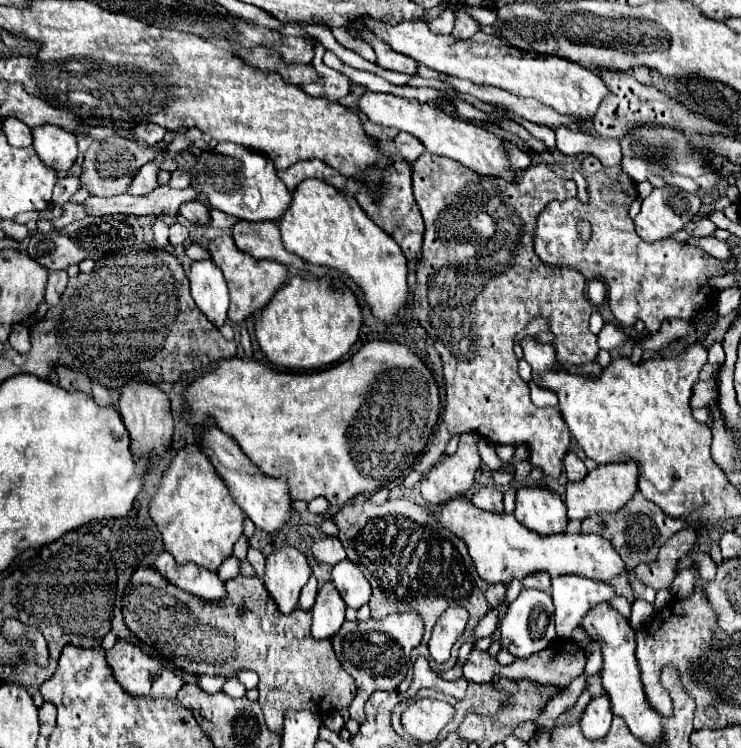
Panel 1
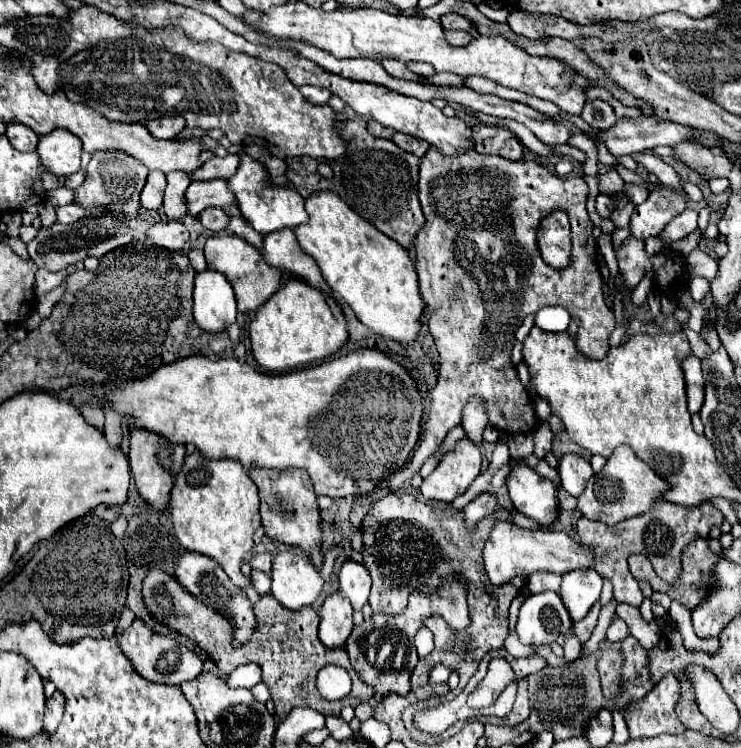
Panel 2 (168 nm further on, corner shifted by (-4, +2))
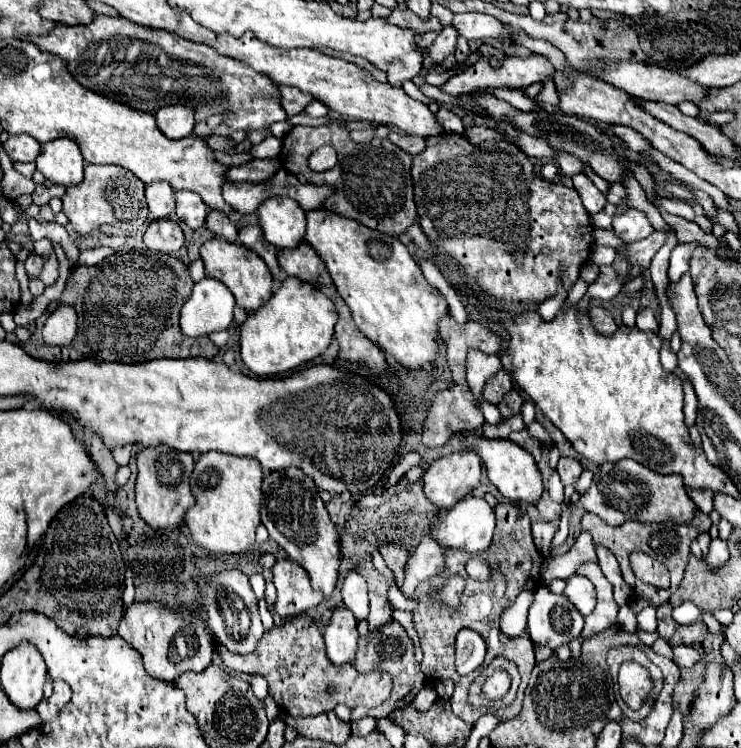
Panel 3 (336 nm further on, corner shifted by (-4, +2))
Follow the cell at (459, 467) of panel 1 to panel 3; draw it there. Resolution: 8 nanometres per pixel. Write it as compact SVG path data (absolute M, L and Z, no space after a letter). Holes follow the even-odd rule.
M453 451L435 459L423 475L423 491L439 509L451 509L469 495L481 477L481 459L475 451Z

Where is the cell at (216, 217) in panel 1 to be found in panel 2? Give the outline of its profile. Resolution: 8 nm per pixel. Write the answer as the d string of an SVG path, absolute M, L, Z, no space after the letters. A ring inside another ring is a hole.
M231 217L229 221L229 231L235 233L237 237L245 239L247 243L251 243L253 247L261 249L261 243L263 243L263 235L259 235L243 217Z

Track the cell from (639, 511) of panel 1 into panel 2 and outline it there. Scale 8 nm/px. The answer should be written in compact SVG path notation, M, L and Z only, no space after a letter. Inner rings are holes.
M659 501L653 511L639 517L625 519L613 527L607 527L601 521L591 521L581 517L577 521L577 535L585 547L595 549L593 569L599 571L601 577L607 577L613 583L615 599L619 603L629 603L639 607L643 603L643 593L635 577L627 569L627 557L633 553L645 553L653 563L657 575L665 583L673 585L681 577L681 551L685 549L685 545L689 545L697 537L709 537L711 527L721 523L723 523L721 511L707 501L697 507L681 507L669 501Z

